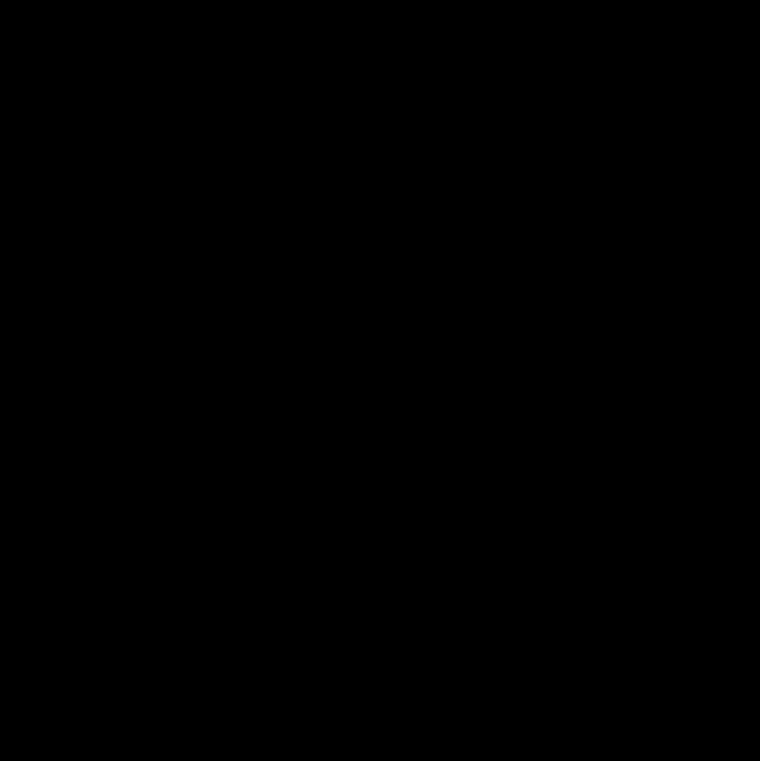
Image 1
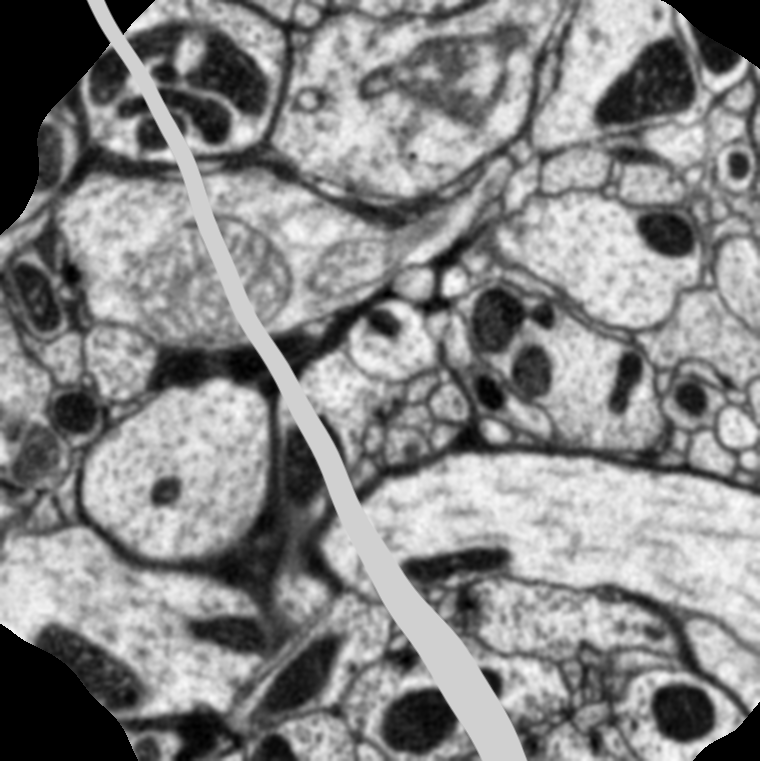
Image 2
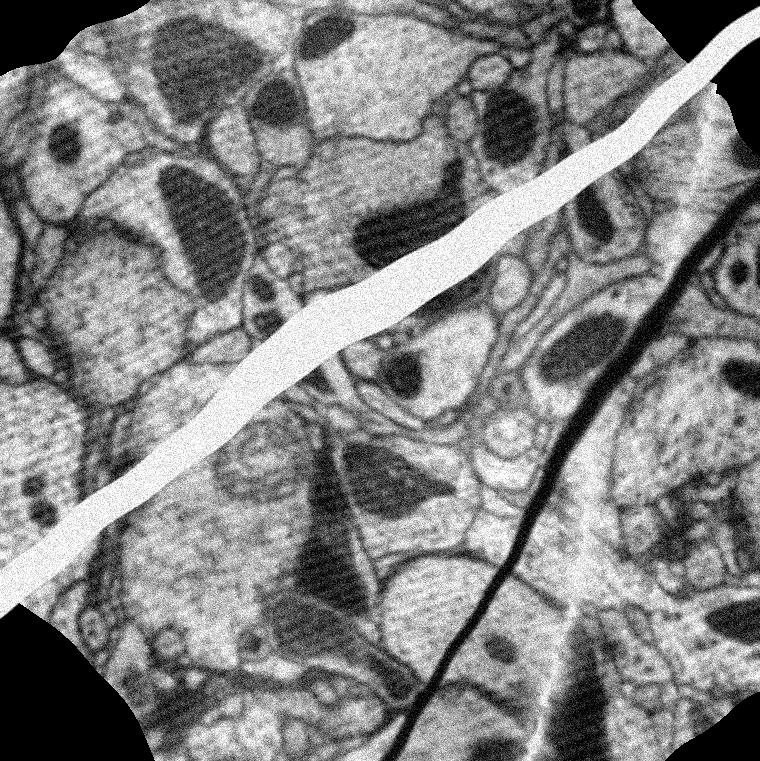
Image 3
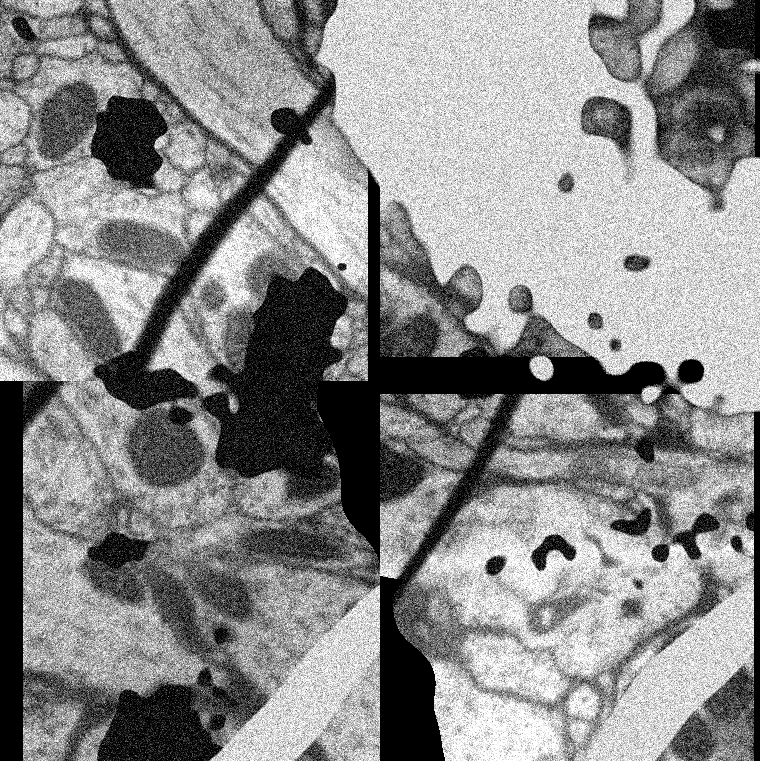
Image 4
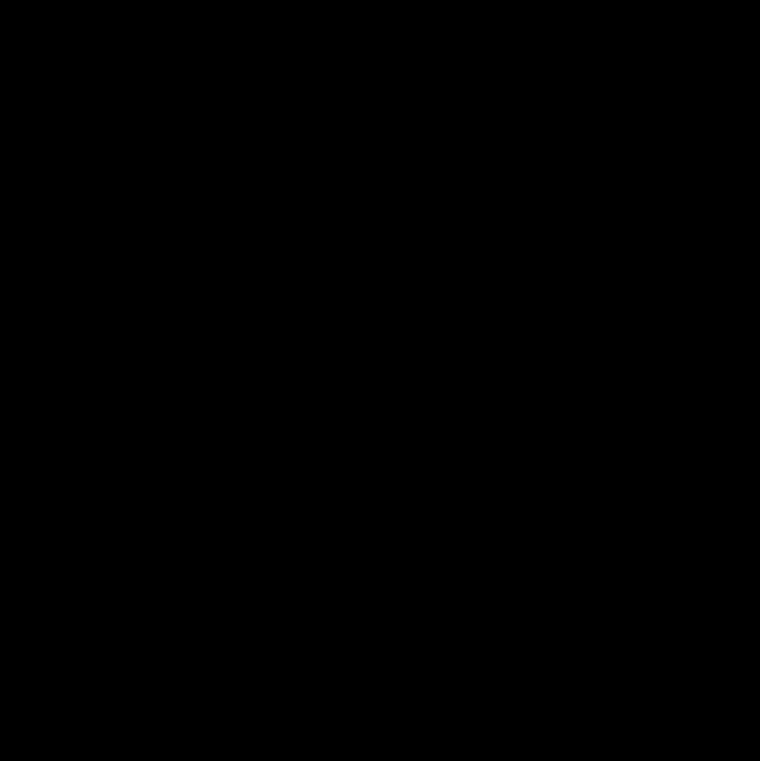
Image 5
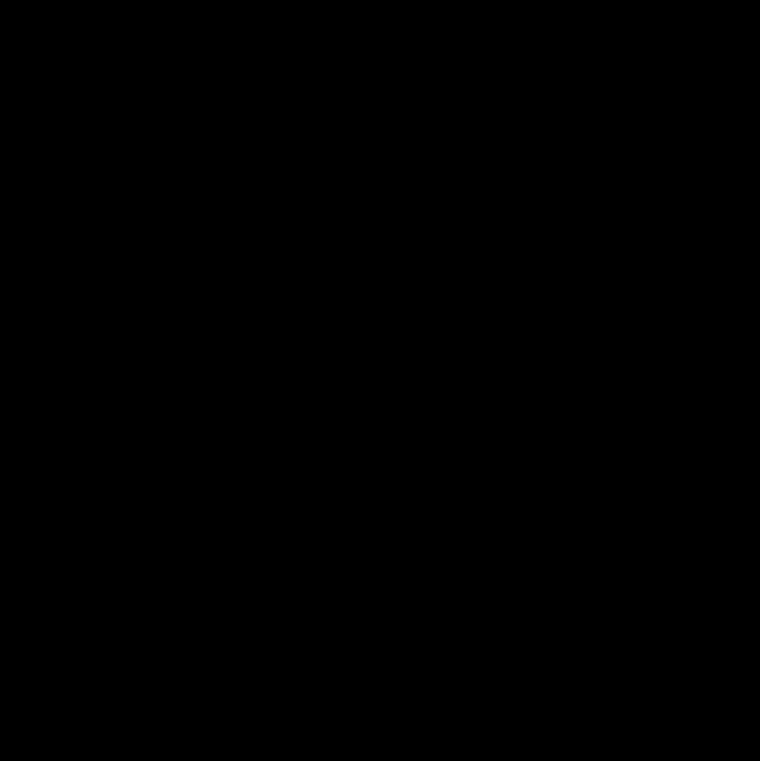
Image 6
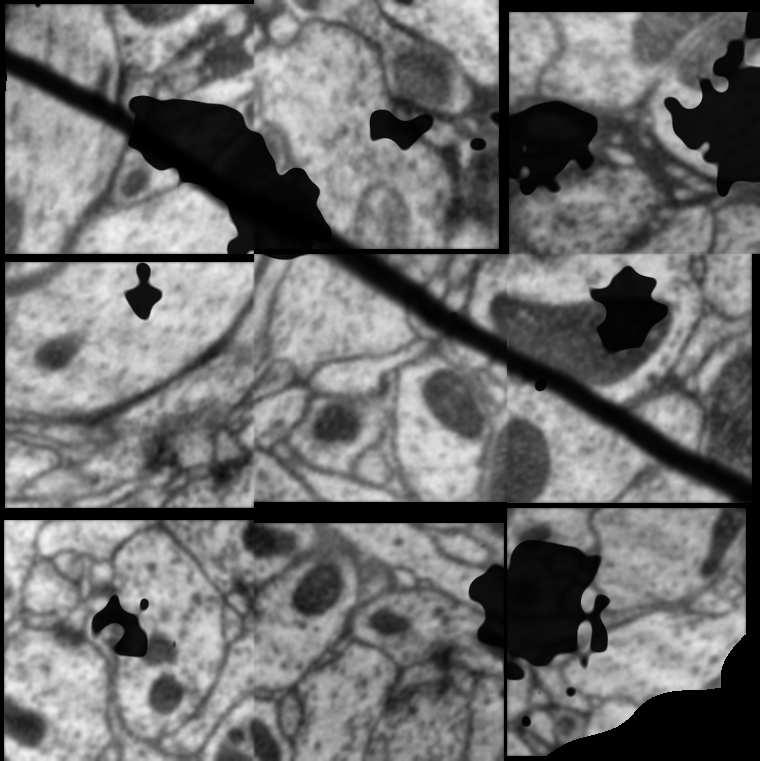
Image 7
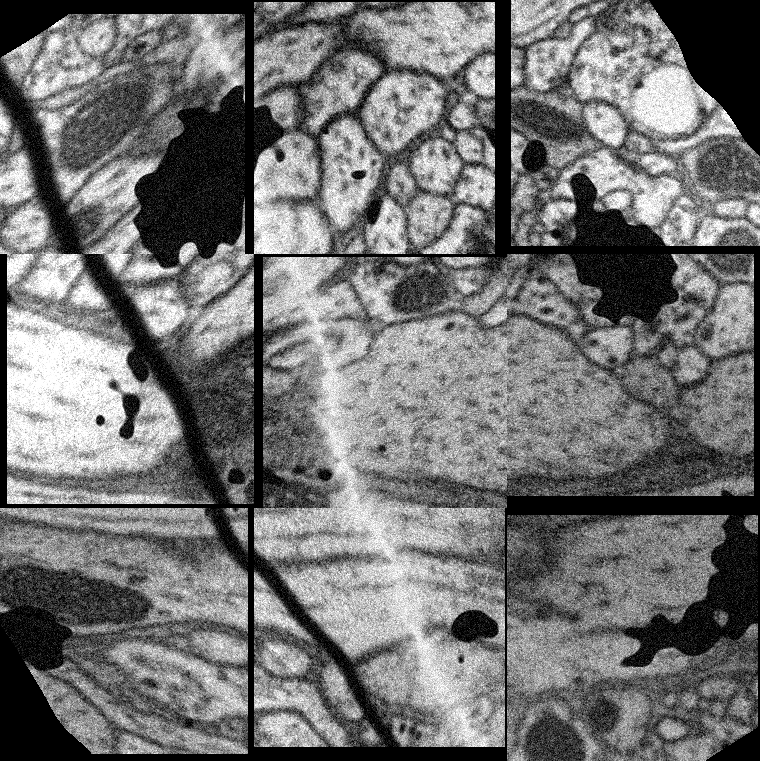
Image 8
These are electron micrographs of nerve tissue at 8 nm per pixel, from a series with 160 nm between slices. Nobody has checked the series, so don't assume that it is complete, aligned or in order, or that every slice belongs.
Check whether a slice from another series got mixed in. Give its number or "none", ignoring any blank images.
8

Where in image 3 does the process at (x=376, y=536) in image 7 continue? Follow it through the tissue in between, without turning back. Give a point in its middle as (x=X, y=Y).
(x=514, y=121)

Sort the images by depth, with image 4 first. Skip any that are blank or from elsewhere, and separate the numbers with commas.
4, 2, 3, 7

